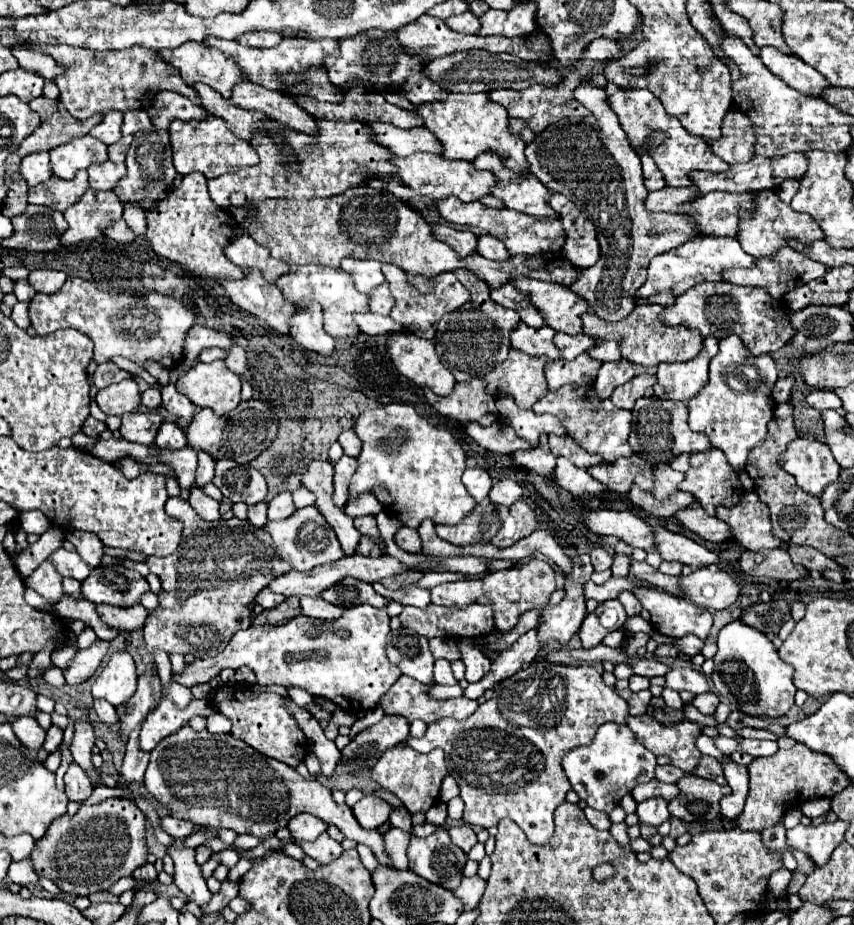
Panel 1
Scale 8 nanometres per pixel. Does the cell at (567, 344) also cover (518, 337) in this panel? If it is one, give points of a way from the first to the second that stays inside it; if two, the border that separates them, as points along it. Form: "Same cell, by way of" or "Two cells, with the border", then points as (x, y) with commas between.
Two cells, with the border (556, 331), (556, 335), (554, 336), (553, 341), (555, 342), (555, 345), (560, 349), (561, 359)

